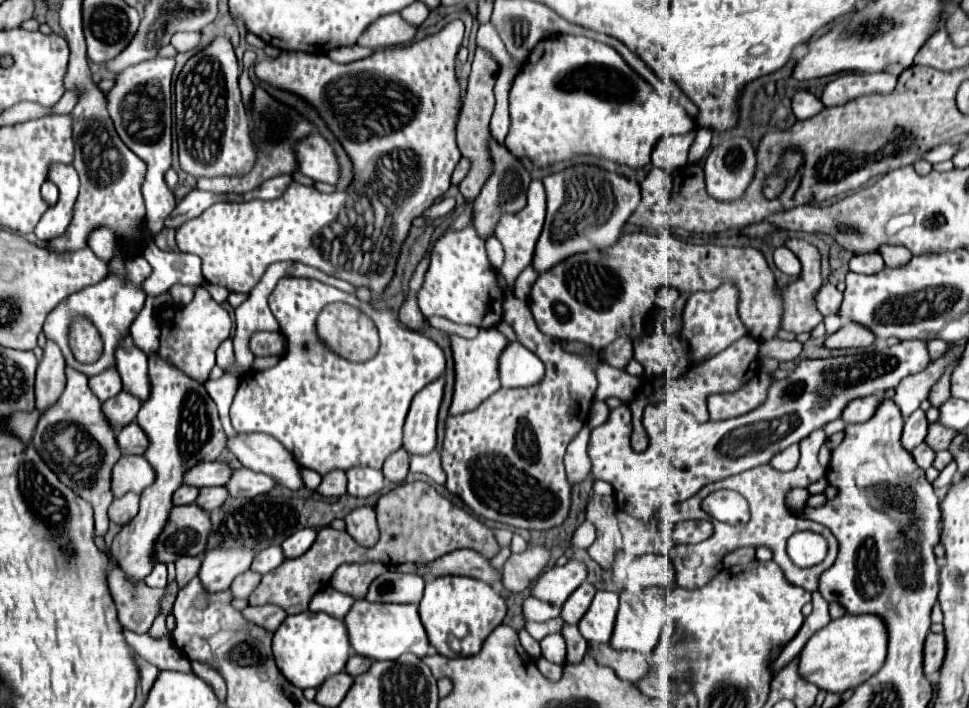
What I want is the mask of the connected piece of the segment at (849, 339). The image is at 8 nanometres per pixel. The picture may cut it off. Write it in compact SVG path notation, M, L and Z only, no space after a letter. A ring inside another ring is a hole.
M855 322L845 324L839 332L831 334L825 340L827 348L867 348L875 342L873 334L869 334L869 330L865 330L865 326L857 326Z

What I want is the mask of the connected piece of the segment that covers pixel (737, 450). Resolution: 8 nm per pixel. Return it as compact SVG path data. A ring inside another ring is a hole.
M905 340L891 348L877 348L853 356L799 360L787 378L773 378L765 402L741 418L699 424L691 416L675 420L669 414L669 422L659 424L651 420L651 442L643 454L631 450L631 411L628 406L619 406L611 410L605 424L591 430L587 452L593 478L601 478L613 486L619 510L641 522L649 522L663 504L683 502L711 482L769 464L787 446L801 442L807 434L837 420L851 400L883 394L903 378L925 370L929 362L931 358L923 340Z

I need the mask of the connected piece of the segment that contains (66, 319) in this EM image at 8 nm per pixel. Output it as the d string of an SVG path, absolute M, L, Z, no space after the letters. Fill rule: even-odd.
M127 260L127 262L125 262L125 274L123 274L123 276L121 276L121 274L109 274L109 276L103 278L101 282L97 282L97 284L93 284L93 286L87 286L87 288L83 288L83 290L71 294L69 298L65 298L65 300L47 316L45 326L43 326L43 332L45 332L47 338L55 340L55 342L61 346L63 356L65 356L65 360L67 360L67 366L71 366L71 368L75 368L75 370L79 370L79 372L83 372L83 374L87 374L87 376L93 376L93 374L99 374L101 370L105 370L105 368L109 368L109 366L115 364L115 360L113 360L115 346L117 346L117 342L121 340L121 336L129 330L133 318L141 312L143 302L145 302L145 298L147 298L147 294L143 292L141 284L149 278L149 274L151 274L151 266L149 266L147 260ZM75 316L87 316L89 322L91 322L91 324L99 330L99 334L101 334L101 340L103 340L103 354L101 354L101 358L99 358L97 362L93 362L93 364L81 364L79 360L75 360L75 356L73 356L73 352L71 352L71 348L69 348L69 344L67 344L67 332L69 332L69 326L71 326L71 322L73 322Z

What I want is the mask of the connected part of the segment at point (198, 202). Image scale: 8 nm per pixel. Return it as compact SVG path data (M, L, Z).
M193 190L189 192L179 204L177 208L165 218L165 226L167 228L179 228L185 220L199 216L203 210L207 210L211 206L211 202L217 202L217 196L203 192L203 190Z

